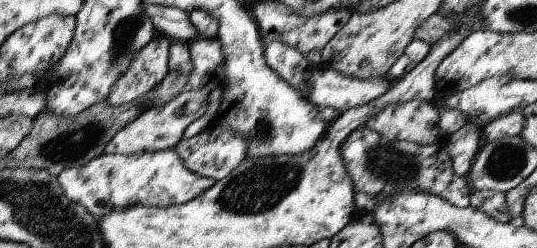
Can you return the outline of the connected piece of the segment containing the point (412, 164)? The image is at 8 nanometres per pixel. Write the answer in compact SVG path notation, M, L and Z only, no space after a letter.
M367 127L353 130L342 142L340 147L341 157L349 175L354 183L356 207L363 213L371 214L374 209L390 198L393 194L401 192L427 192L446 199L451 205L458 208L466 208L470 205L471 185L466 176L458 176L455 173L453 162L444 141L421 145L413 141L389 140L380 133Z

